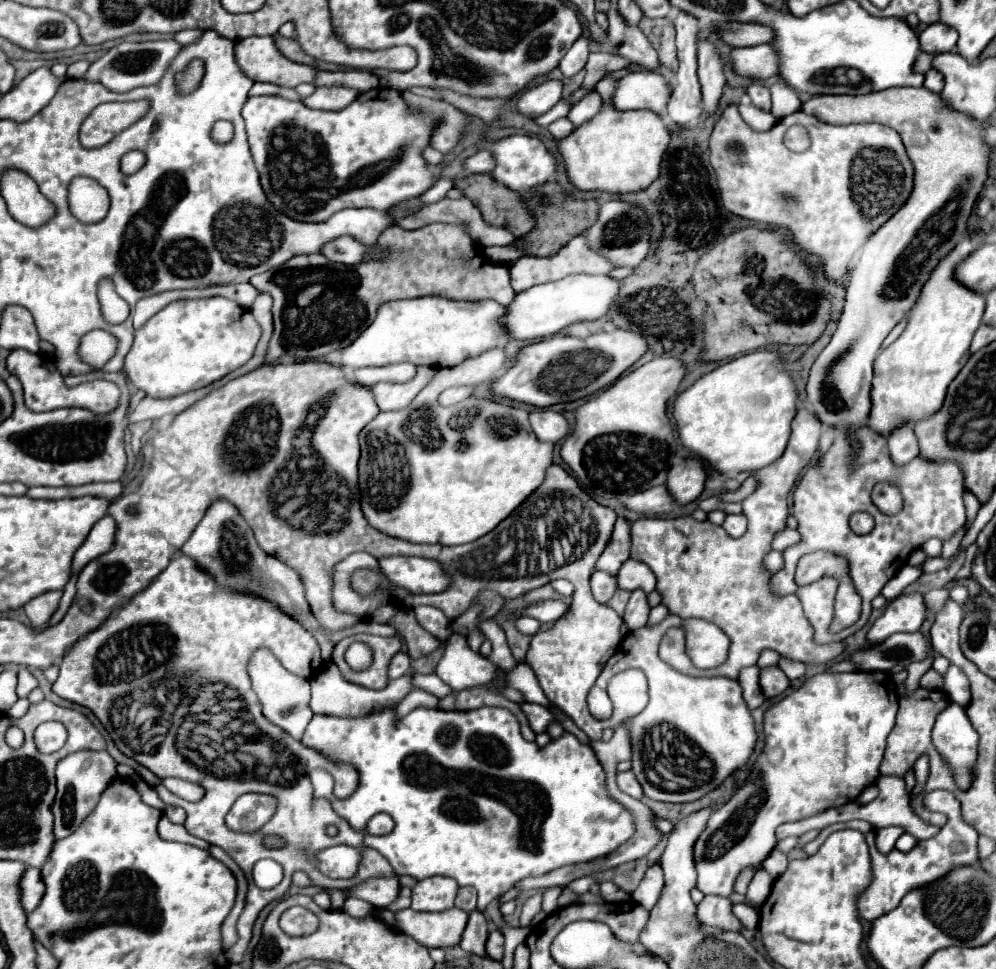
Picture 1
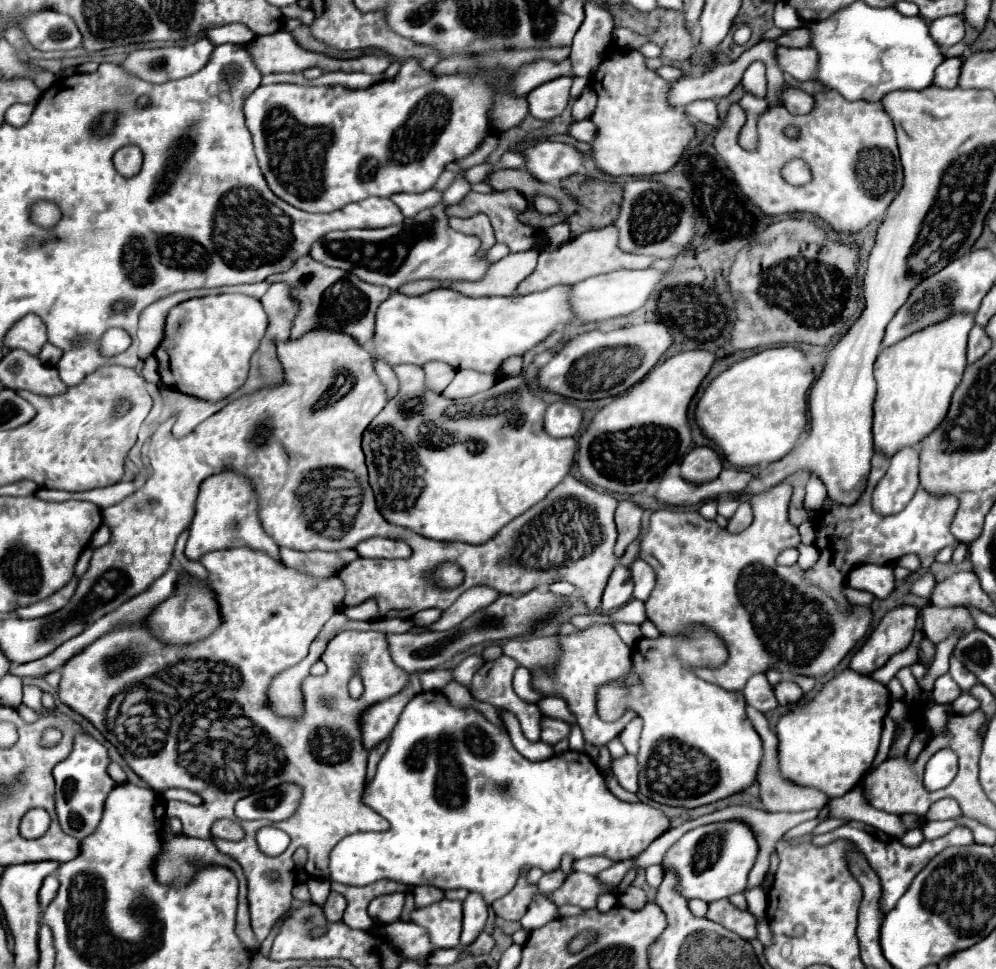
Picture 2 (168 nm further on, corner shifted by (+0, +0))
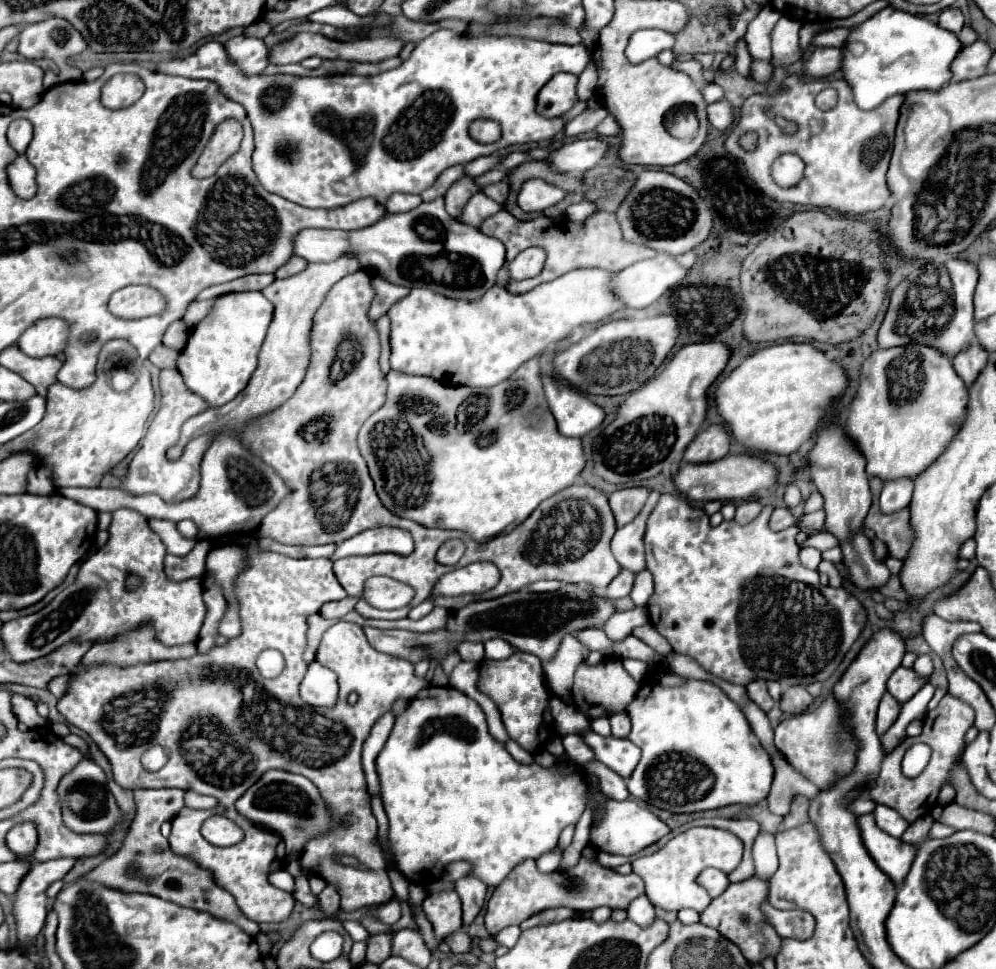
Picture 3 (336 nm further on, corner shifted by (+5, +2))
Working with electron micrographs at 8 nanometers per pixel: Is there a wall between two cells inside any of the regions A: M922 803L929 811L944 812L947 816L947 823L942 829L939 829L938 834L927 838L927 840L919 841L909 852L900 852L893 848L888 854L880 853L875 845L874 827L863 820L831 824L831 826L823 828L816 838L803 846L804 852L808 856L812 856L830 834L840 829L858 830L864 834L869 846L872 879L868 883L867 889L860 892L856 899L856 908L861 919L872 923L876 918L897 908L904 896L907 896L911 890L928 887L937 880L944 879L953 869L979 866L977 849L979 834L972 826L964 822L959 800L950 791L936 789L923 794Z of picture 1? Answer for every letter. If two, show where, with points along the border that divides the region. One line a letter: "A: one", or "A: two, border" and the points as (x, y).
A: one

